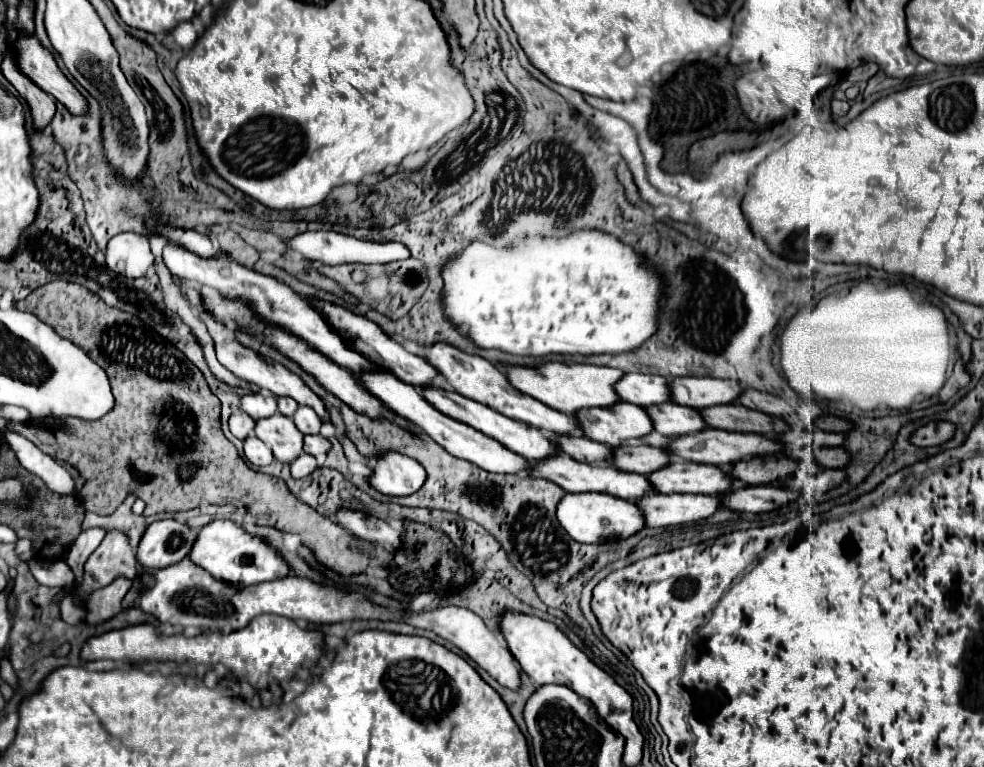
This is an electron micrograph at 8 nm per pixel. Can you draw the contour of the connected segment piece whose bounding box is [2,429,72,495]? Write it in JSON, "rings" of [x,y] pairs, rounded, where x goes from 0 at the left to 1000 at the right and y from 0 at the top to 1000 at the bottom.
{"rings":[[[4,559],[2,567],[4,567],[4,572],[10,580],[10,585],[16,593],[16,598],[20,601],[20,606],[26,614],[39,619],[47,630],[47,635],[51,640],[57,640],[57,643],[63,643],[63,645],[73,645],[73,622],[63,606],[59,606],[47,591],[39,588],[39,583],[35,583],[22,567],[12,565],[8,559]]]}

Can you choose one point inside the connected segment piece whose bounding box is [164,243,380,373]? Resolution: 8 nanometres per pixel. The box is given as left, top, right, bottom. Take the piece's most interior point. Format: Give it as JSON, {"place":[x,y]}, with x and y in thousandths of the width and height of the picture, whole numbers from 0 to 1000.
{"place":[280,395]}

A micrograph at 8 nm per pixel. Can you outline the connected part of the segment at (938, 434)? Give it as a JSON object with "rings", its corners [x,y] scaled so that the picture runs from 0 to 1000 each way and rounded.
{"rings":[[[945,549],[931,559],[925,567],[925,578],[931,583],[945,583],[945,580],[957,580],[970,567],[970,554],[963,549]]]}

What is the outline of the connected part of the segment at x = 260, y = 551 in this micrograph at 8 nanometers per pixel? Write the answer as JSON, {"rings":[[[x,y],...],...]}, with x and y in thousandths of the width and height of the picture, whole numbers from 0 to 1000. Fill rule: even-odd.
{"rings":[[[220,677],[203,687],[199,705],[191,721],[191,729],[197,737],[211,744],[217,755],[228,760],[238,760],[238,765],[260,763],[260,760],[278,755],[278,750],[283,747],[287,752],[293,747],[293,737],[283,718],[278,718],[270,705],[248,695],[236,679],[230,679],[230,677]]]}

